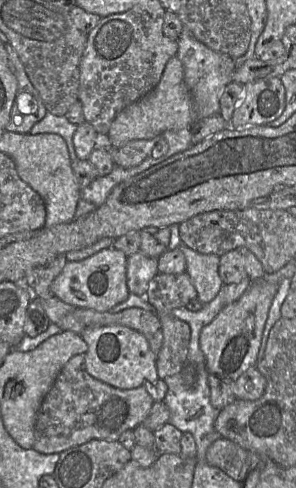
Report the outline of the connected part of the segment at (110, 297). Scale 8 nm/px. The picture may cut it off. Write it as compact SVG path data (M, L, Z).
M111 247L79 261L67 261L62 272L52 282L51 291L61 301L75 308L110 312L130 294L127 286L127 258L123 251Z

